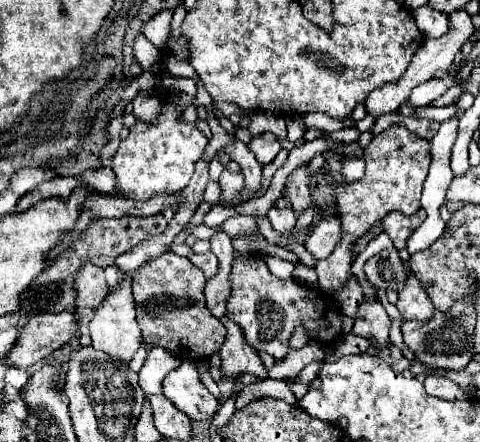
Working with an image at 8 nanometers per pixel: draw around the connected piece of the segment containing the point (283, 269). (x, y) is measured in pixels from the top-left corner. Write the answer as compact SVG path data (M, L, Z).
M266 256L264 261L269 268L269 271L277 278L287 279L292 277L294 264L291 262L275 256Z

